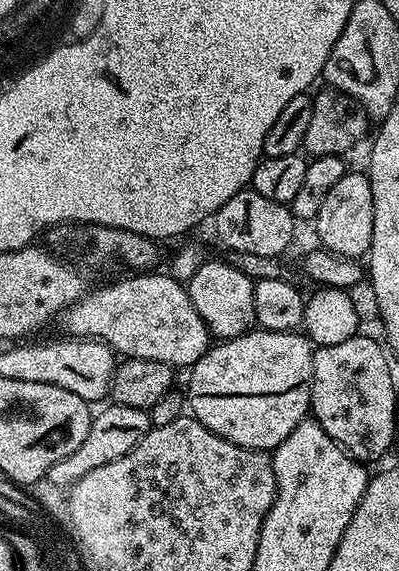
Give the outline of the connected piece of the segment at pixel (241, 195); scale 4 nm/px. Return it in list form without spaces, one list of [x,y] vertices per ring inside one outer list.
[[[251,187],[240,189],[215,215],[217,221],[217,237],[233,249],[234,254],[263,255],[264,257],[280,258],[281,252],[293,241],[293,225],[295,218],[289,205],[275,203],[275,199],[267,199],[259,195]]]

